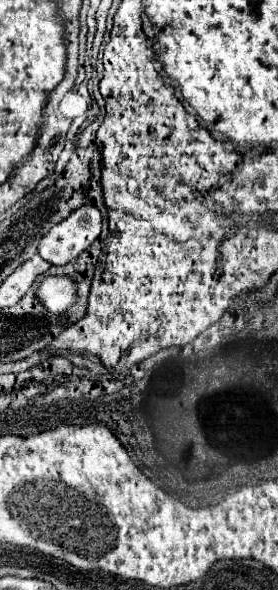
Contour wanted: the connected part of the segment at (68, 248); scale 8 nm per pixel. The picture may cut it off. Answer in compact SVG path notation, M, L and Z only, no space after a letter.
M81 206L43 236L39 256L49 264L67 264L99 238L101 226L99 208Z

